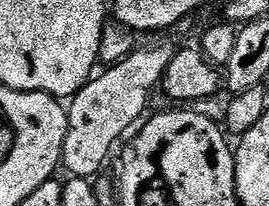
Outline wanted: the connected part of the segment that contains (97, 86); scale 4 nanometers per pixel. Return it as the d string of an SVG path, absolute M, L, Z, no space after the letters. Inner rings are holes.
M154 45L151 49L135 48L123 61L103 68L91 77L77 95L69 98L68 135L64 135L61 168L67 169L70 177L94 179L105 167L114 144L118 140L121 142L143 120L142 112L154 89L156 93L161 86L164 71L168 63L172 63L175 52L175 46L170 45Z

